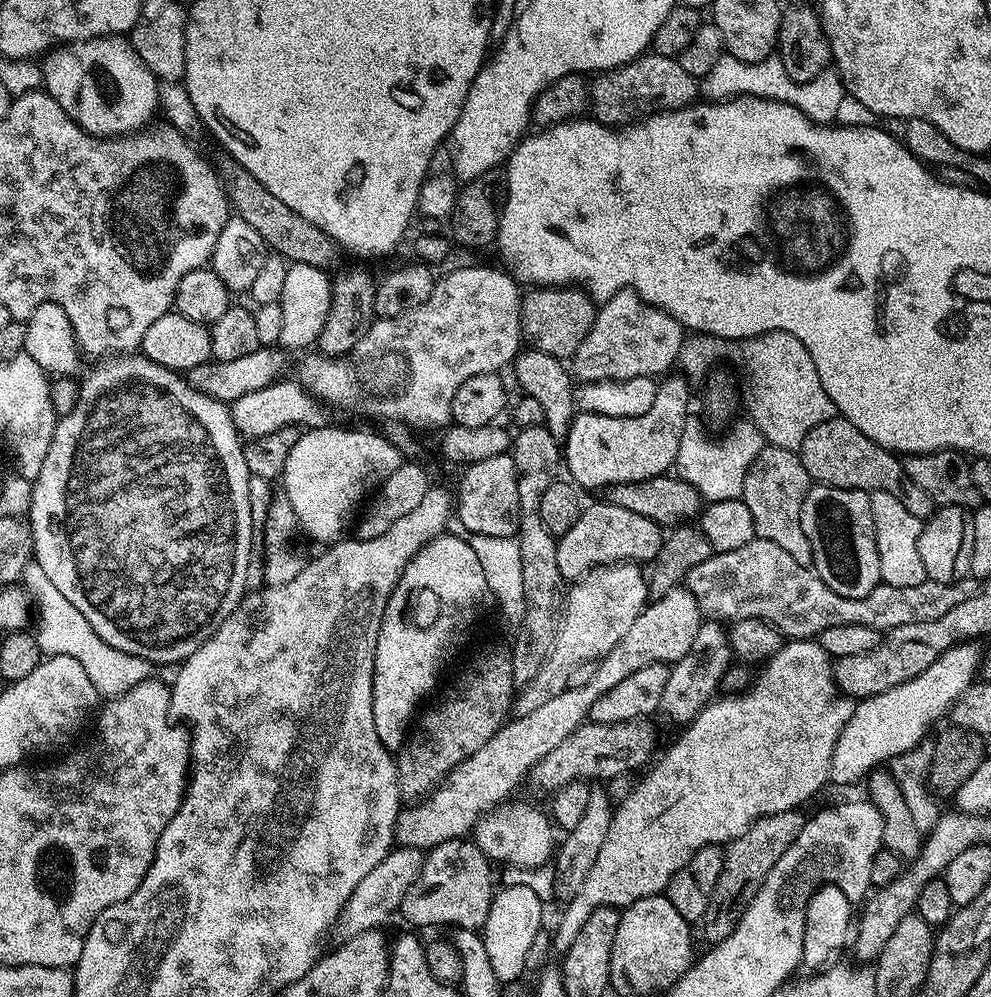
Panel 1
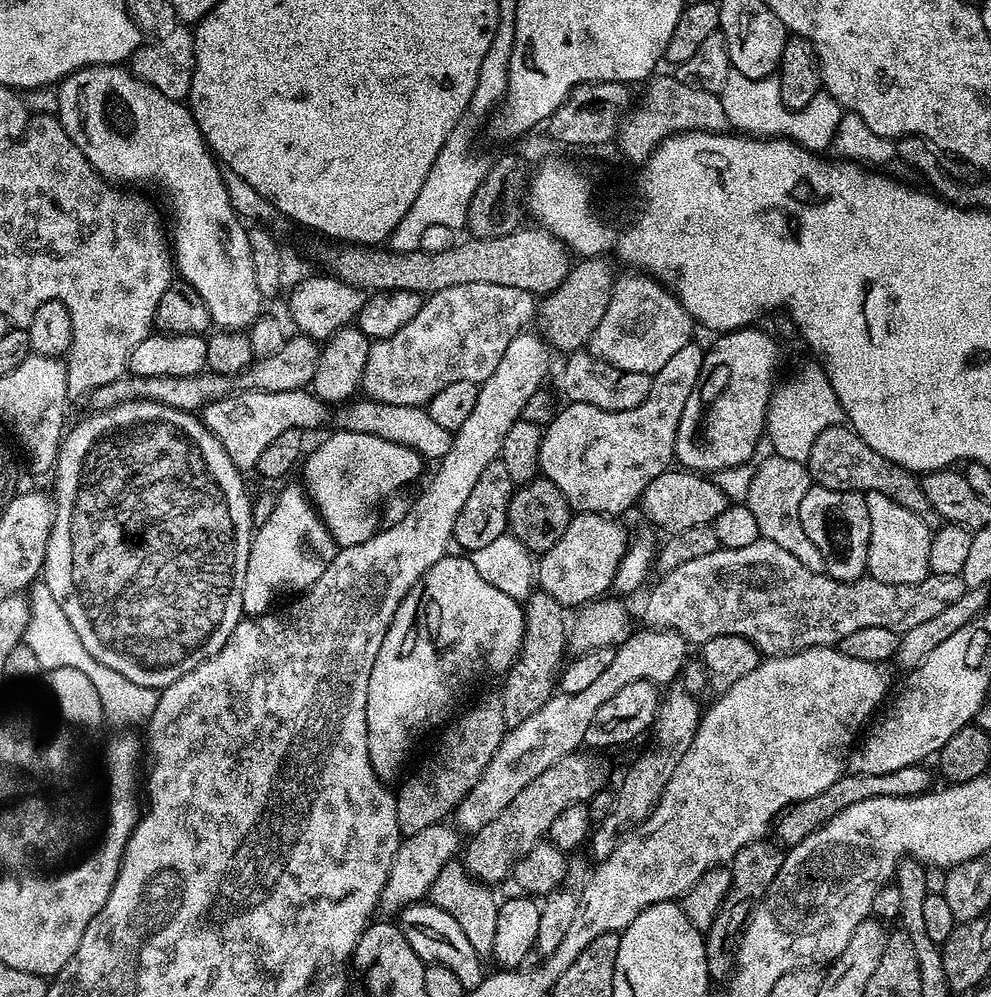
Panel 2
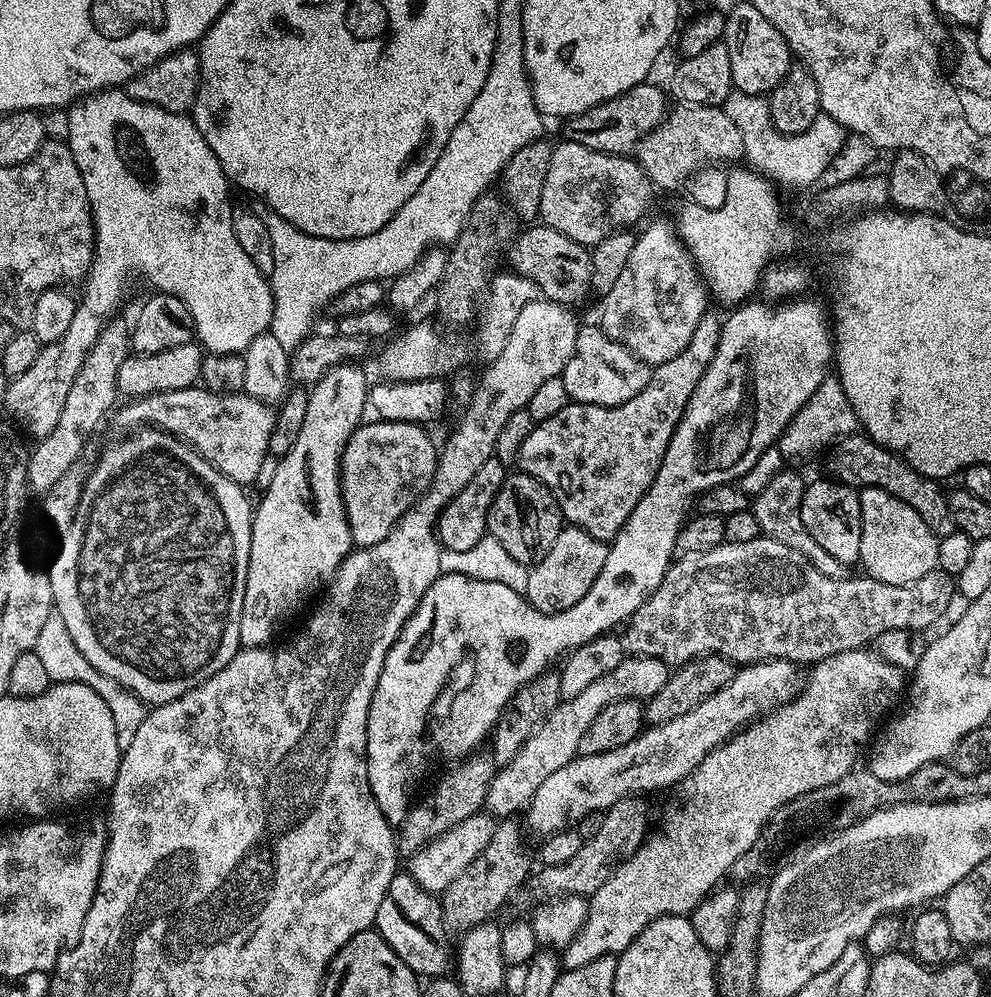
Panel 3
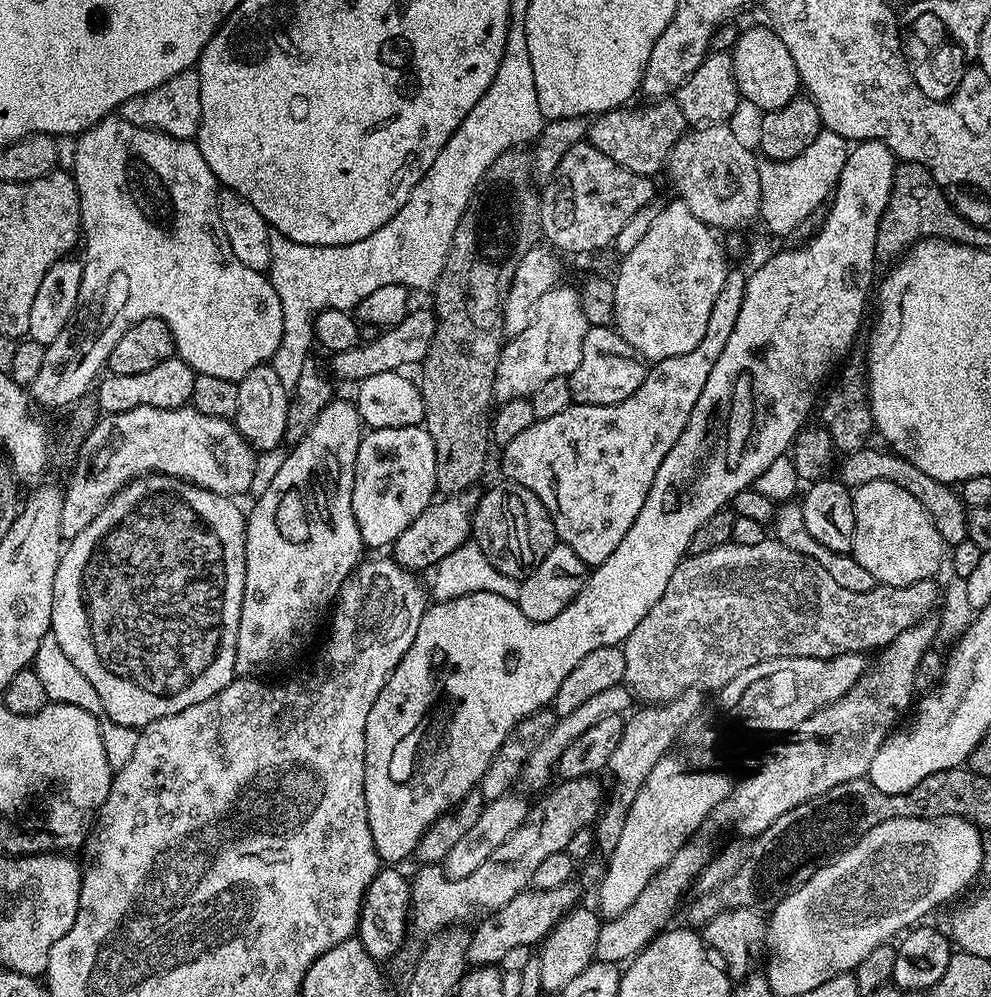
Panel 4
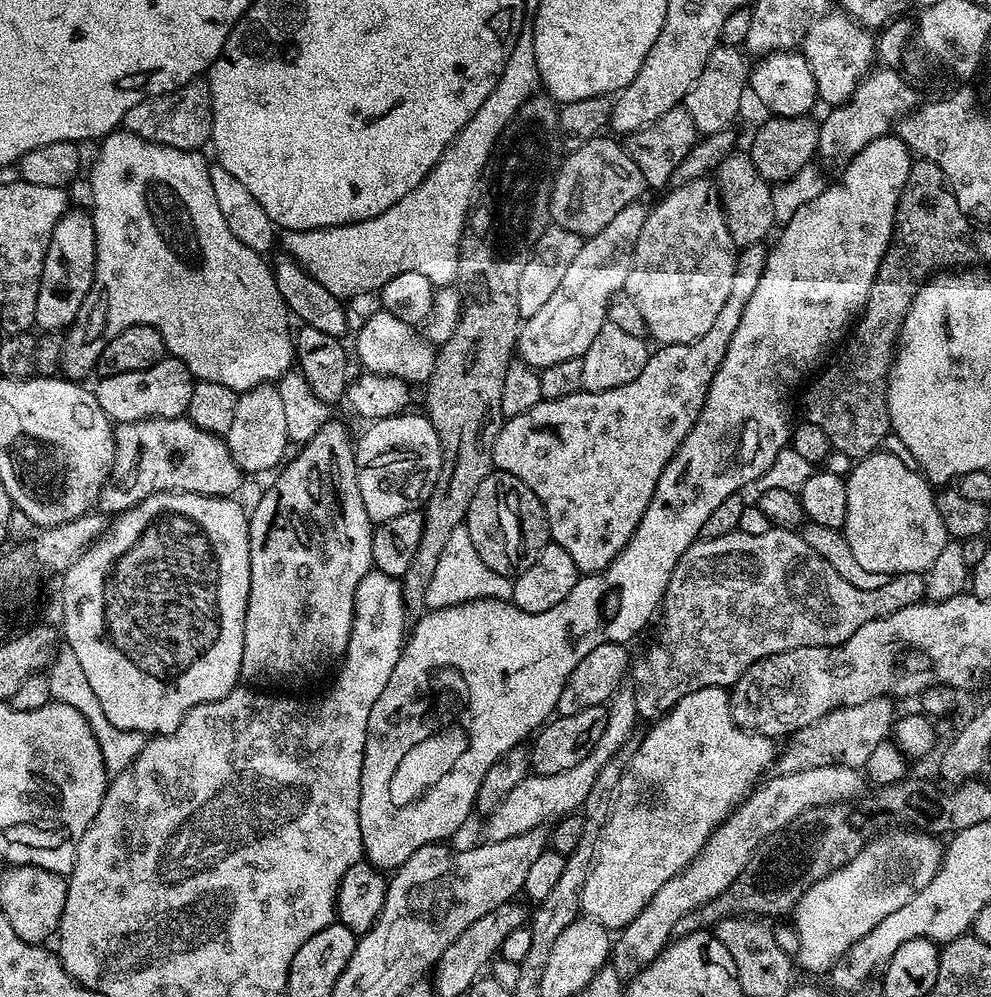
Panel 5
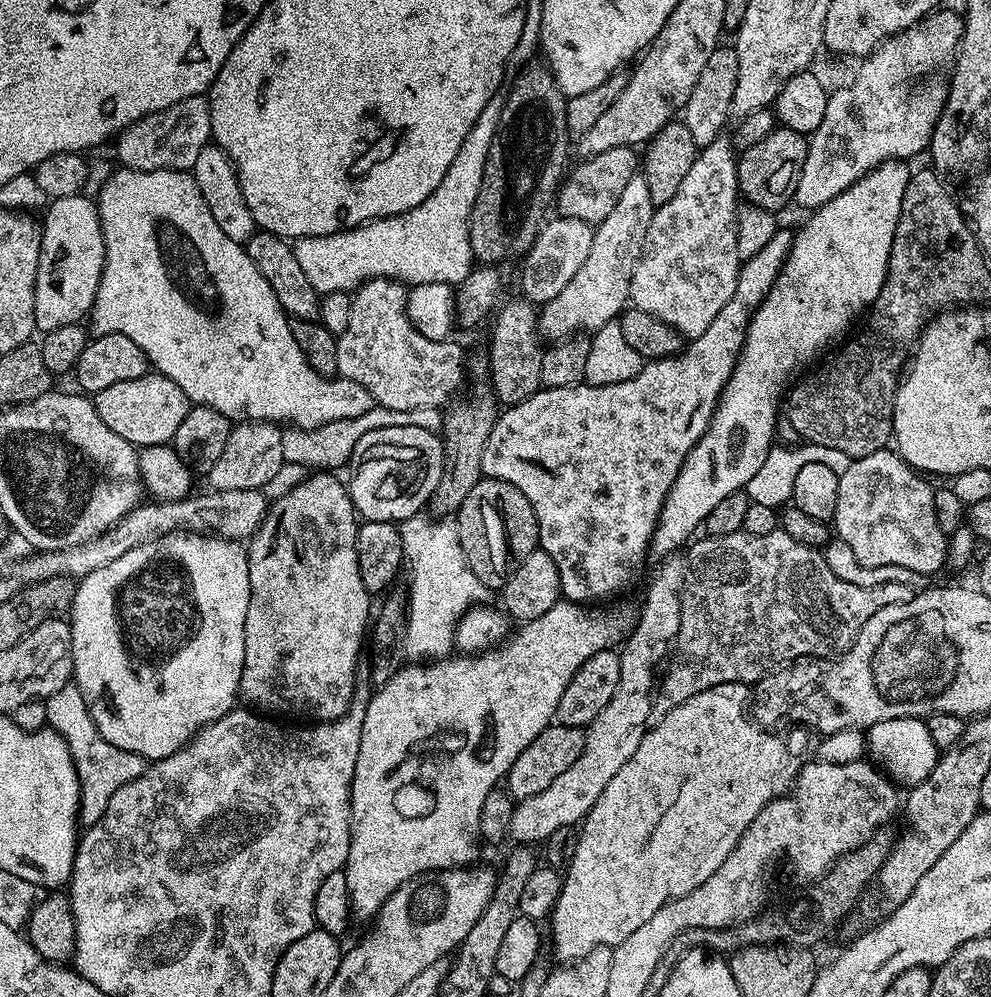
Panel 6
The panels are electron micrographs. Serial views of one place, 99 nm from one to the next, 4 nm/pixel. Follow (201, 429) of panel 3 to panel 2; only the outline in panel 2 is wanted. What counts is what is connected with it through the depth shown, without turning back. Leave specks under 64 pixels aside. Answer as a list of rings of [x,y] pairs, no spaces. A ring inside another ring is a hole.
[[[306,388],[274,392],[243,389],[207,404],[201,411],[200,418],[204,427],[217,437],[221,449],[227,453],[229,460],[235,462],[237,469],[252,470],[262,451],[283,431],[296,428],[310,432],[325,424],[328,412],[330,410],[326,403]]]

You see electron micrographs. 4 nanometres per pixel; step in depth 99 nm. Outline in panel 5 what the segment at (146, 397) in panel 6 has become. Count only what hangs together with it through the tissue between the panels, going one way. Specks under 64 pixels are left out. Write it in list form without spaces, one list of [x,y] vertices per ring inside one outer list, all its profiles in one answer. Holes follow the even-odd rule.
[[[165,358],[146,370],[134,370],[133,372],[119,372],[113,376],[100,376],[94,384],[94,391],[98,398],[98,406],[108,415],[109,420],[117,425],[133,423],[136,420],[148,420],[152,417],[158,419],[178,419],[187,413],[190,406],[190,394],[194,377],[181,360]]]

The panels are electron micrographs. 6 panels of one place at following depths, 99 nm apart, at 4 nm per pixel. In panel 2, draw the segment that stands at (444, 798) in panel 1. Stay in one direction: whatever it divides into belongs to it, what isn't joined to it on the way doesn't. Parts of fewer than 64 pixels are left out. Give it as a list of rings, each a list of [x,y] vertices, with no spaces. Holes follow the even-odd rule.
[[[648,626],[643,630],[645,632],[633,631],[619,644],[609,668],[587,690],[573,696],[565,692],[554,694],[546,702],[546,706],[538,710],[538,714],[530,714],[526,722],[505,731],[503,742],[498,746],[494,758],[490,758],[490,766],[486,766],[482,778],[478,778],[470,794],[466,794],[466,798],[462,798],[456,808],[454,824],[461,833],[471,834],[494,822],[494,818],[498,818],[498,814],[502,814],[502,810],[506,810],[506,806],[514,802],[514,797],[526,790],[526,786],[530,786],[530,782],[534,782],[538,774],[542,774],[542,770],[554,766],[554,762],[568,753],[577,751],[584,744],[584,735],[594,714],[602,710],[602,702],[614,698],[614,694],[618,694],[622,686],[643,680],[657,686],[668,686],[679,677],[676,675],[684,668],[684,659],[688,656],[688,648],[690,649],[689,641],[671,628]]]

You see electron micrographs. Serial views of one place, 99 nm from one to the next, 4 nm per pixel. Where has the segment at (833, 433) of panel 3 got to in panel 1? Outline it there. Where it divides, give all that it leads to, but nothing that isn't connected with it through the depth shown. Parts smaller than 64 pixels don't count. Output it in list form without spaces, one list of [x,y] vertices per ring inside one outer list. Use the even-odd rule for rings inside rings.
[[[779,330],[764,332],[761,336],[739,341],[733,348],[736,348],[732,352],[733,358],[740,360],[748,375],[748,389],[742,392],[743,403],[744,400],[748,403],[747,415],[771,447],[796,452],[818,422],[826,422],[837,415],[826,386],[822,386],[822,378],[818,378],[818,366],[814,366],[810,350],[806,350],[794,334]]]

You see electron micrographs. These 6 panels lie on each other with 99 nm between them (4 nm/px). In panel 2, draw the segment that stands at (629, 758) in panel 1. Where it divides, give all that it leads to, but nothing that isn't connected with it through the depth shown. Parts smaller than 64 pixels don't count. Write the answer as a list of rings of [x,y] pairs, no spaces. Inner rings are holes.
[[[577,750],[568,753],[554,766],[542,770],[526,790],[520,791],[510,806],[494,818],[482,830],[471,833],[469,842],[466,844],[466,851],[462,856],[462,863],[469,874],[482,884],[495,886],[513,875],[516,863],[532,849],[535,844],[541,843],[547,837],[550,830],[550,822],[566,810],[566,806],[588,802],[597,789],[603,789],[604,772],[588,756],[583,756],[583,751]]]

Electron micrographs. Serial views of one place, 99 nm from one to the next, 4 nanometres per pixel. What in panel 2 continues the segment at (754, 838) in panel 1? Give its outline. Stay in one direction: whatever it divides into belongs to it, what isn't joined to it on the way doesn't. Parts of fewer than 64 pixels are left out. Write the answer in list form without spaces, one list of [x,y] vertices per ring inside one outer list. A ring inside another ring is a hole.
[[[761,838],[753,844],[748,844],[732,860],[732,881],[730,890],[718,910],[714,914],[714,922],[710,922],[706,933],[704,945],[706,946],[706,970],[709,981],[727,981],[731,977],[733,968],[736,967],[736,945],[740,939],[744,925],[748,923],[749,915],[756,903],[770,890],[770,882],[778,874],[786,855],[785,849],[771,839]]]

